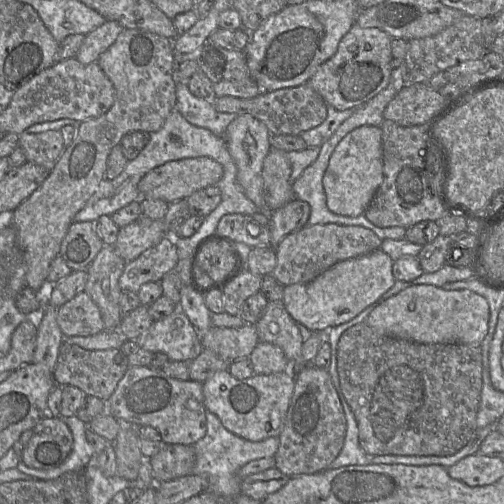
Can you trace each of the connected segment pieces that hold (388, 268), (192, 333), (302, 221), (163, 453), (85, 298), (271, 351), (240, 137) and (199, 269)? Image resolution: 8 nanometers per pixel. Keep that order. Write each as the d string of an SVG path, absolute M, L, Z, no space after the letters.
M380 249L357 258L340 261L310 283L285 286L282 303L296 323L300 323L311 332L328 333L331 328L352 320L393 287L396 279L393 276L392 265L393 260Z
M176 305L176 311L154 321L151 328L135 341L151 353L163 353L175 362L190 362L203 351L195 327Z
M293 200L272 212L270 217L270 246L276 248L289 234L307 226L310 206L301 200Z
M166 444L149 462L153 478L160 482L190 475L196 462L194 446Z
M85 291L56 309L56 322L67 337L87 337L104 331L99 308Z
M259 342L249 356L256 375L289 374L289 361L283 351L270 343Z
M238 115L228 126L224 140L229 153L237 168L237 180L245 195L260 211L267 211L263 197L262 165L268 155L270 145L270 132L267 127L251 115Z
M210 242L200 251L195 268L195 278L199 284L207 284L209 280L212 284L222 285L233 273L234 257L231 247L225 242Z

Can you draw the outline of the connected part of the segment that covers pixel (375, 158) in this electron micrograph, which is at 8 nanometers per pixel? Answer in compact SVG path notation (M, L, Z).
M361 126L349 132L336 146L322 178L326 205L340 216L363 215L383 182L382 131L379 127Z

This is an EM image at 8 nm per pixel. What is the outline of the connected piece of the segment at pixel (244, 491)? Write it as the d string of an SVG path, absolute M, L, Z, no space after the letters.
M276 468L251 474L242 479L241 494L262 501L268 495L280 490L289 478Z

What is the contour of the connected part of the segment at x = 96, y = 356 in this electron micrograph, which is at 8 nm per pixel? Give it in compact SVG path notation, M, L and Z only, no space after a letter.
M63 340L52 370L52 377L60 386L74 386L87 396L94 396L107 402L129 367L127 356L119 349L91 351Z

